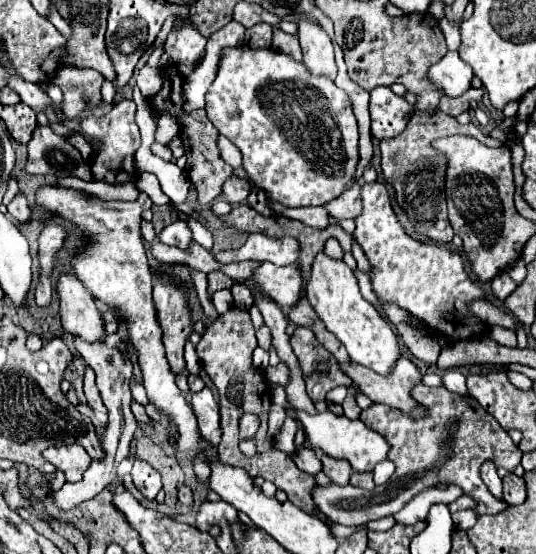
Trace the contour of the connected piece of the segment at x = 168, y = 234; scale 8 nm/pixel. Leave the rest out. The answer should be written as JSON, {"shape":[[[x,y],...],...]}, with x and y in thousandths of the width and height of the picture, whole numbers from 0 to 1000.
{"shape":[[[332,395],[328,403],[313,406],[302,413],[302,421],[295,424],[295,435],[310,439],[310,442],[325,442],[325,446],[340,446],[340,453],[351,453],[354,439],[362,435],[358,428],[358,417],[351,410],[351,403],[340,395]]]}

